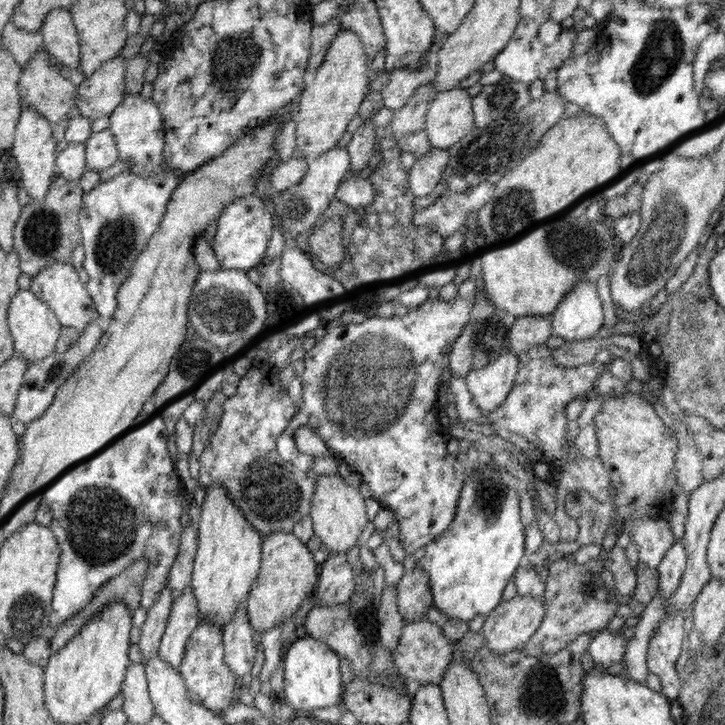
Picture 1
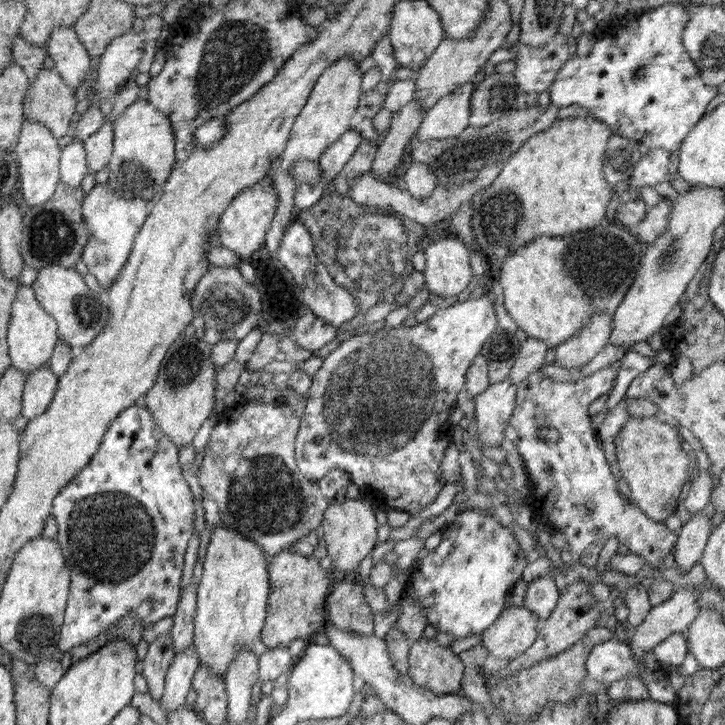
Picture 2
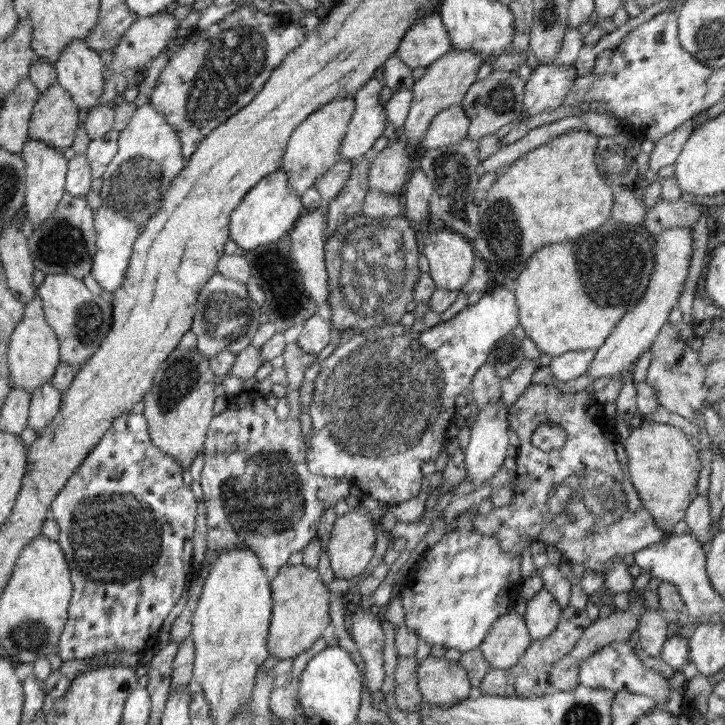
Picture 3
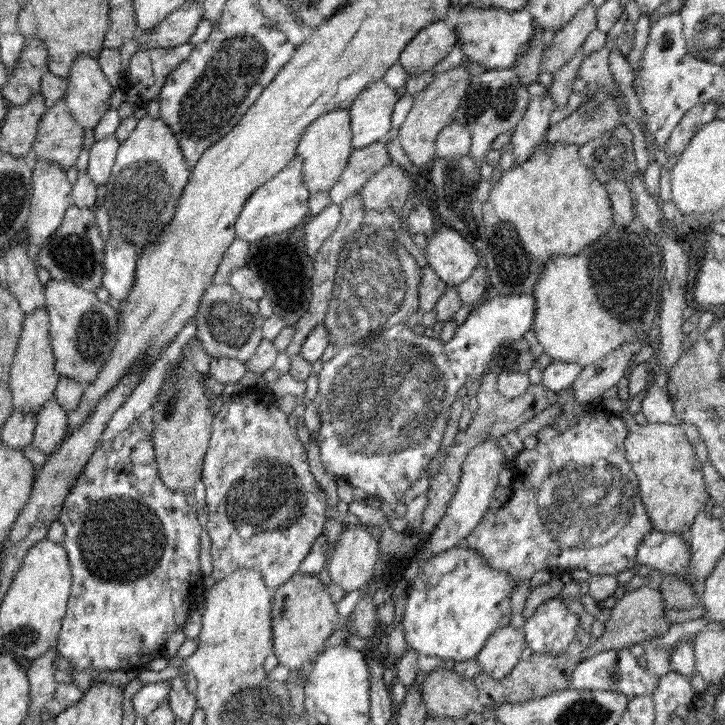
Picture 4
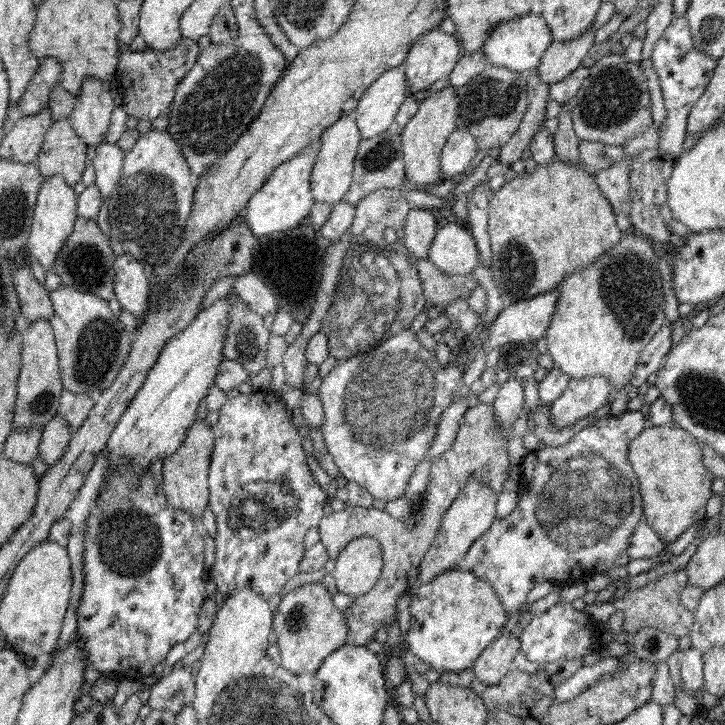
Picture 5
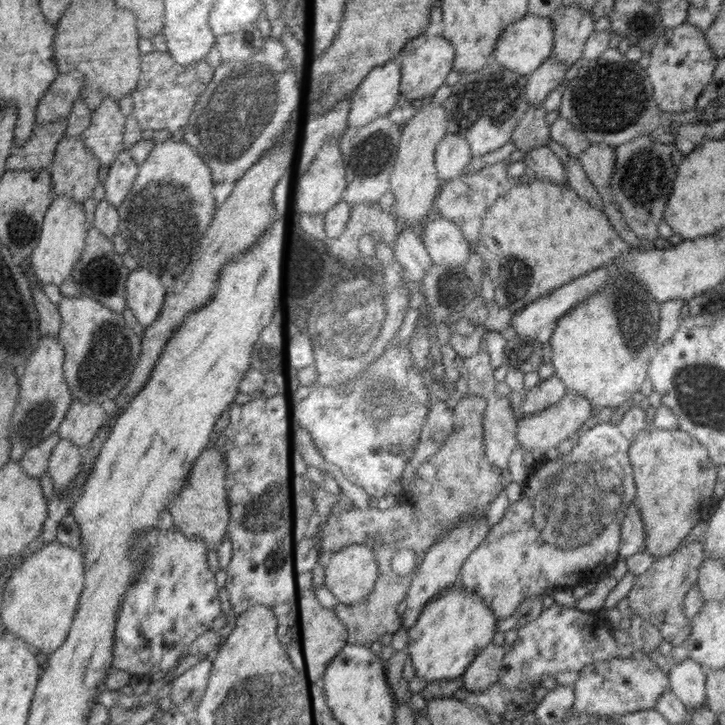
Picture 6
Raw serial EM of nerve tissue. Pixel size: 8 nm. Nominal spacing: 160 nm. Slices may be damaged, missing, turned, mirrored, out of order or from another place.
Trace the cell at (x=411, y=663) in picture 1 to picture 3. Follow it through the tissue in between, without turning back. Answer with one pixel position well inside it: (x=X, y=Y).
(x=441, y=681)

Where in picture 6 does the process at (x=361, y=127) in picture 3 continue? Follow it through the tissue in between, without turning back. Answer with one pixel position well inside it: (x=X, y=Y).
(x=380, y=89)

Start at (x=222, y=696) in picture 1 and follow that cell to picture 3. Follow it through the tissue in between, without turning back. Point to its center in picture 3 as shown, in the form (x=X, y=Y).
(x=200, y=715)

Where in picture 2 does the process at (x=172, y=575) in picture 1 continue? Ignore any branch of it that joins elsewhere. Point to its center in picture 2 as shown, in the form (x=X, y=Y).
(x=182, y=634)

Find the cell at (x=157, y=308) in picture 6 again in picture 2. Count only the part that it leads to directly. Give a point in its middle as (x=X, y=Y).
(x=113, y=222)

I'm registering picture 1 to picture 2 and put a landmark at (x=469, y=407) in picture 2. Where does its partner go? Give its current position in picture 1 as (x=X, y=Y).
(x=463, y=397)

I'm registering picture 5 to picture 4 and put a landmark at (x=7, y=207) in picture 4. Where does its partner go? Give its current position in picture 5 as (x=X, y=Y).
(x=7, y=207)

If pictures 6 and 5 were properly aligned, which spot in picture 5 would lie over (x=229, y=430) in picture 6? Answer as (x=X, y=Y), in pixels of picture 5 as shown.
(x=218, y=430)

